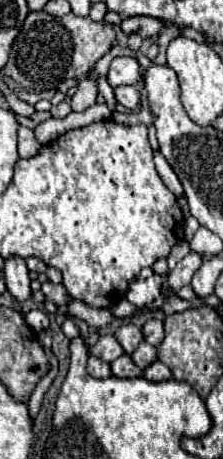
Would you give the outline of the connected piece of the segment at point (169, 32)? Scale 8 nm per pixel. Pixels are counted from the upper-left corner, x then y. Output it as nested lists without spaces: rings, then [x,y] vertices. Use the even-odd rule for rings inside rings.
[[[166,23],[164,25],[164,29],[160,31],[160,35],[158,35],[158,45],[160,45],[160,55],[156,57],[156,61],[162,61],[162,65],[166,63],[166,45],[172,41],[172,39],[176,39],[176,37],[180,37],[180,31],[182,31],[182,27],[178,27],[178,25],[174,25],[174,23]]]

